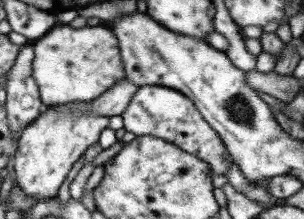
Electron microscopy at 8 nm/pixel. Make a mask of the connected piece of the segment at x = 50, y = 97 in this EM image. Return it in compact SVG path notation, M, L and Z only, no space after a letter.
M57 24L33 43L33 50L35 59L32 76L39 88L43 106L90 102L126 78L119 41L111 28L104 24L83 28Z

